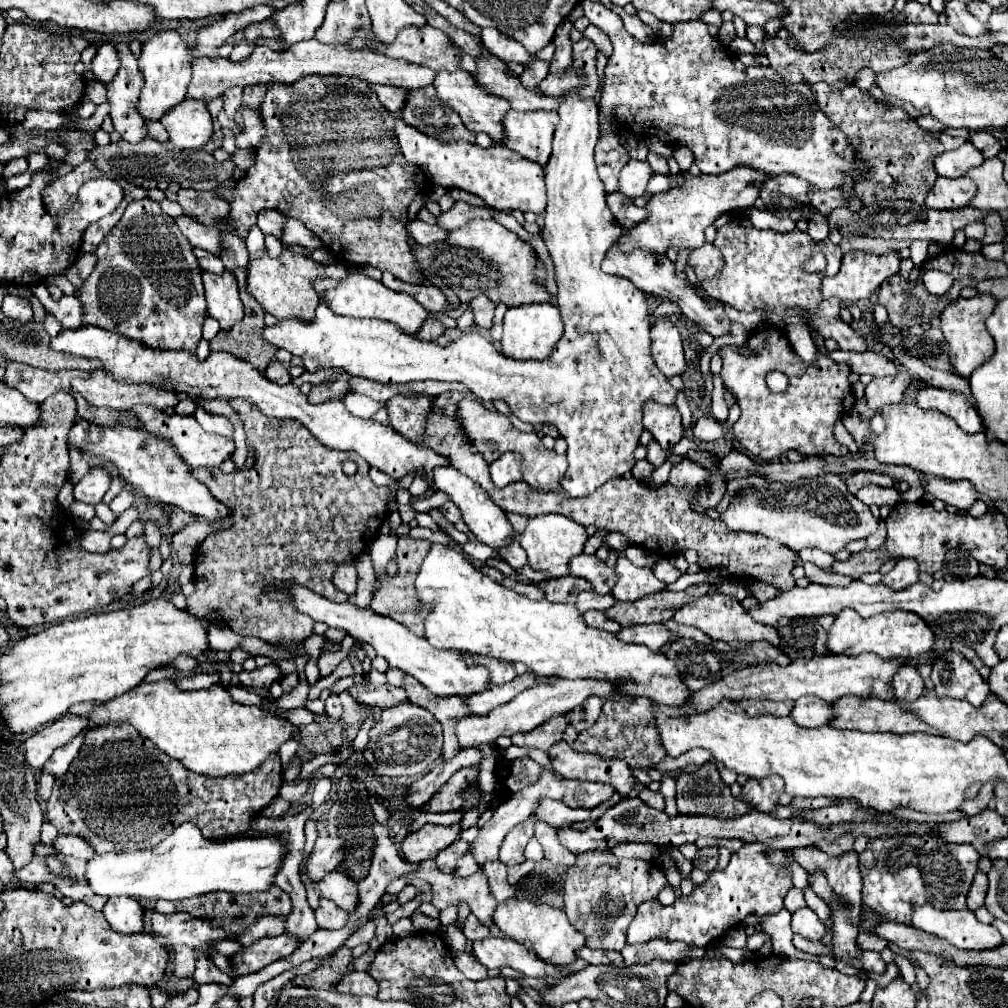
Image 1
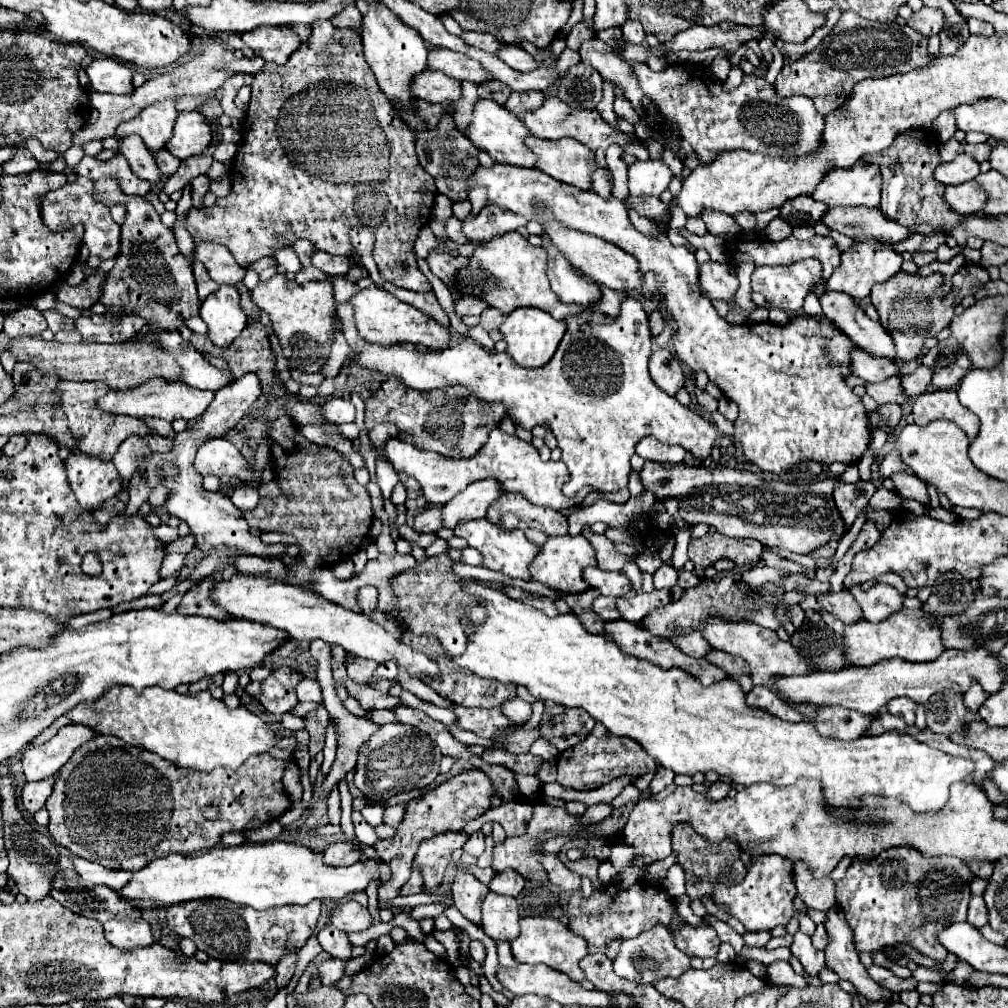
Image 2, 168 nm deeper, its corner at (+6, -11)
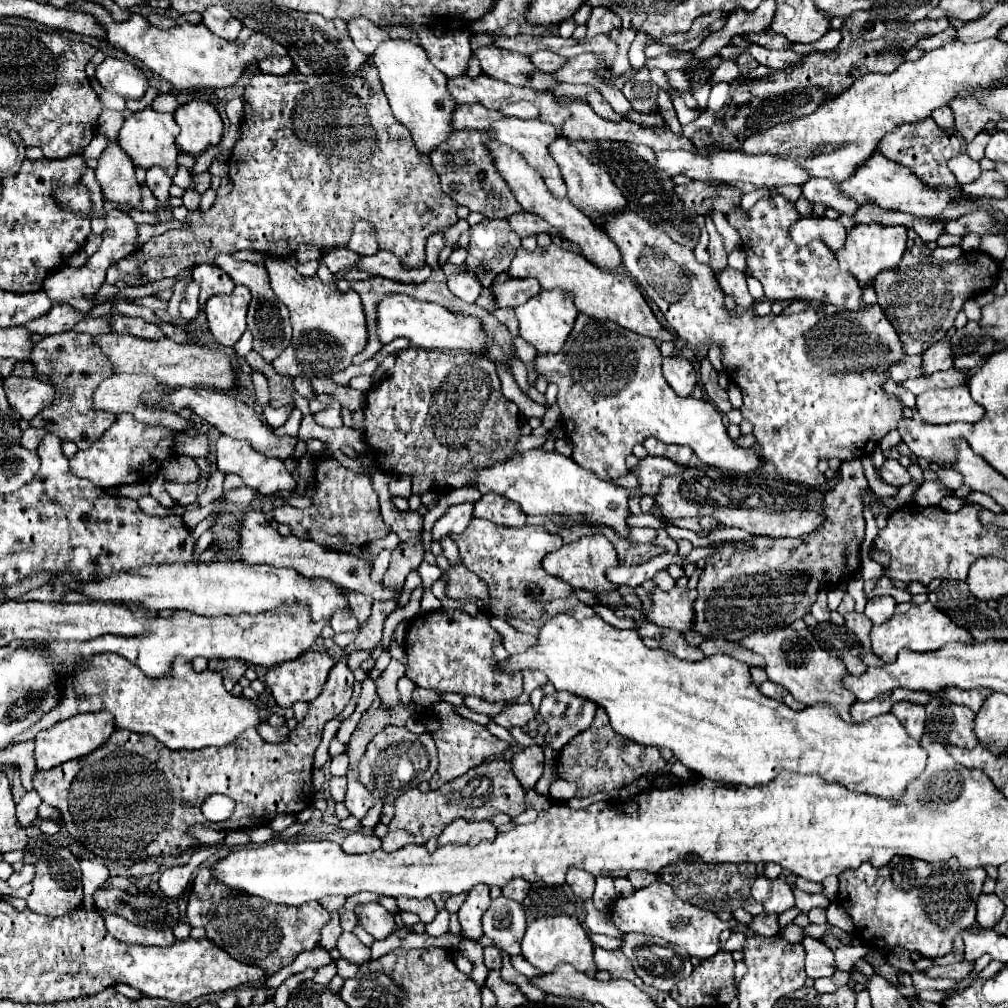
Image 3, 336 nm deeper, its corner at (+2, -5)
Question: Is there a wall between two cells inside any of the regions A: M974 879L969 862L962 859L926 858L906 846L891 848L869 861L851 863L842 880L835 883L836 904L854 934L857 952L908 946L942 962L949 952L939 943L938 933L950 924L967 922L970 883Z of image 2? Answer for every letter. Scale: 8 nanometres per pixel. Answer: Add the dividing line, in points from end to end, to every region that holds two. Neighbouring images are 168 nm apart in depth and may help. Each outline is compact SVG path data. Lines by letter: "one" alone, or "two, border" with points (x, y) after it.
A: one

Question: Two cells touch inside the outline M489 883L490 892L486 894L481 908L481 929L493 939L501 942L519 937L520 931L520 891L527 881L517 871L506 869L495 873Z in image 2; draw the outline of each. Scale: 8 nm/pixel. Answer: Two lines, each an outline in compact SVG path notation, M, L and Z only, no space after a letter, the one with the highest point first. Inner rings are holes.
M506 869L502 873L495 873L492 881L489 883L489 889L498 895L507 895L507 897L520 899L520 891L527 885L527 881L518 874L517 871Z
M490 891L482 903L480 926L496 943L511 942L519 937L521 917L519 899Z

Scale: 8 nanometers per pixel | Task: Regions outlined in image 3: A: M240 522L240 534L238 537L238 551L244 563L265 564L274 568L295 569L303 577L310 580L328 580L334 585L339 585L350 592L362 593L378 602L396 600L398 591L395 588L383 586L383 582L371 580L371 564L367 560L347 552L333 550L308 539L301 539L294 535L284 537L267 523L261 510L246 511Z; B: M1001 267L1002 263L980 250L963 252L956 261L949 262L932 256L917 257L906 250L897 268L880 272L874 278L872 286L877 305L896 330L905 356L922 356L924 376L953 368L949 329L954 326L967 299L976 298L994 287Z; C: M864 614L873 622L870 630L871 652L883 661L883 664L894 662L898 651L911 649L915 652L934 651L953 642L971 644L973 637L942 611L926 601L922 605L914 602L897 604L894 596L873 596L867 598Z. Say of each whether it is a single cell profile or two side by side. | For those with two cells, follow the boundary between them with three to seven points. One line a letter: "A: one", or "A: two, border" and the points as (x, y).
A: one
B: two, border (947, 335), (933, 344), (920, 354)
C: two, border (896, 603), (893, 614), (887, 620), (873, 625)

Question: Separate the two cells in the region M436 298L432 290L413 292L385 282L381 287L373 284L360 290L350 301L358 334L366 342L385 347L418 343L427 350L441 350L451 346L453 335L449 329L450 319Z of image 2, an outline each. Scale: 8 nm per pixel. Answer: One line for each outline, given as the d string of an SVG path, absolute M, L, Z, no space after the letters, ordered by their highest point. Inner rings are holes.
M389 282L382 284L381 288L384 288L385 291L394 295L394 297L405 300L409 305L417 307L417 309L420 309L423 313L427 313L428 316L437 320L440 326L449 328L450 319L448 318L448 315L446 315L444 309L440 306L438 299L436 299L436 295L434 295L434 291L413 292L394 286L393 283Z
M376 284L360 290L350 301L358 334L368 343L382 344L385 347L394 346L394 344L418 343L427 350L441 350L447 349L453 342L453 339L450 340L453 335L449 328L440 326L437 320L428 316L427 313L409 305L401 298L394 297Z

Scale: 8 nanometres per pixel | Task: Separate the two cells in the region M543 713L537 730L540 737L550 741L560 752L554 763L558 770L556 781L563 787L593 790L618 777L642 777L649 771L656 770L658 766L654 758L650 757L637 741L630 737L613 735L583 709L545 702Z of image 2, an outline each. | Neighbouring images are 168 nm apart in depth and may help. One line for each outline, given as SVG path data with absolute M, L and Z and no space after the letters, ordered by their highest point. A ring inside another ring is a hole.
M545 702L544 715L537 730L540 737L550 741L559 752L569 750L584 741L597 723L588 712Z
M597 722L594 728L577 746L569 747L569 750L561 751L554 762L557 767L557 783L563 787L573 787L578 790L593 790L603 787L618 779L618 777L630 776L642 777L649 771L656 770L658 764L650 757L644 748L630 737L613 735L602 723Z

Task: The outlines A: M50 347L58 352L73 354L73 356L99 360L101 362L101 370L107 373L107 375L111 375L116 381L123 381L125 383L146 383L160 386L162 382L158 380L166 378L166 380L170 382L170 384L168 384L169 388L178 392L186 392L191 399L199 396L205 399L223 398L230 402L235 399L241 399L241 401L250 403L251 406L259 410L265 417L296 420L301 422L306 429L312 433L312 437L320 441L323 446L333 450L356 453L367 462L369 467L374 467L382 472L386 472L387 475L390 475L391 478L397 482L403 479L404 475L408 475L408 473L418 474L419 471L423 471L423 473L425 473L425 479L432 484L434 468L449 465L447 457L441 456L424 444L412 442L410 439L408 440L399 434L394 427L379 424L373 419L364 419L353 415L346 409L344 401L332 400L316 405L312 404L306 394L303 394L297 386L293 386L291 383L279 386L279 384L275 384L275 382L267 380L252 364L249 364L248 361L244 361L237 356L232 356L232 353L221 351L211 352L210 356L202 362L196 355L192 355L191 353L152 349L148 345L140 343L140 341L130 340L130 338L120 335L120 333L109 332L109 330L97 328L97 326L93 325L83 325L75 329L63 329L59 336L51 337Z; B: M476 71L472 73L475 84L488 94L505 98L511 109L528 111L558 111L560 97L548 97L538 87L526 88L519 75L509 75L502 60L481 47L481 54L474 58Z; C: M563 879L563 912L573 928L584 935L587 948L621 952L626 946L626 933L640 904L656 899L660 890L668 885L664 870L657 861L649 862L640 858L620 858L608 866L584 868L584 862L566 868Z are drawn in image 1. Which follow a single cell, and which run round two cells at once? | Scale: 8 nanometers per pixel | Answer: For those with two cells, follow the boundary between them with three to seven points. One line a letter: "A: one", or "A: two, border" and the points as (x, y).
A: one
B: one
C: one

